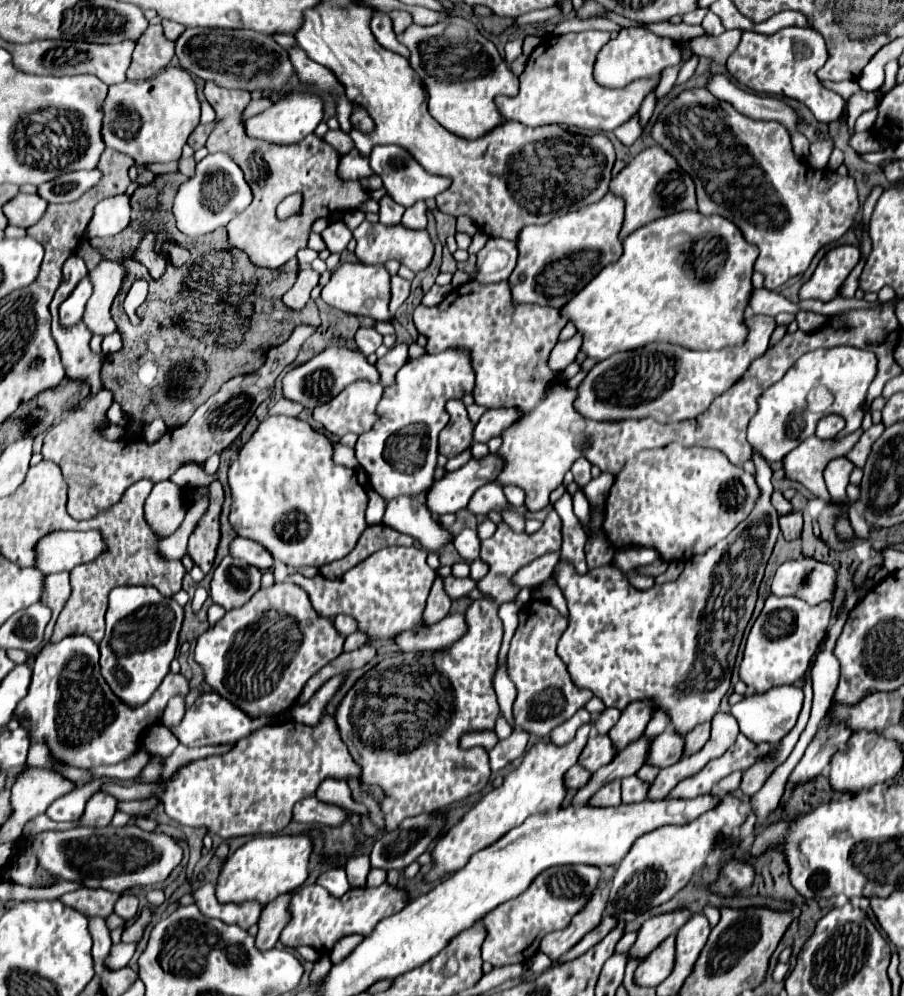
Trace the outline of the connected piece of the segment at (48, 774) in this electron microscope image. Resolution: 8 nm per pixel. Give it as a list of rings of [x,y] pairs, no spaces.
[[[26,767],[20,771],[12,785],[14,817],[6,823],[6,841],[18,837],[30,819],[46,813],[58,797],[72,789],[76,789],[76,783],[60,773],[40,767]]]

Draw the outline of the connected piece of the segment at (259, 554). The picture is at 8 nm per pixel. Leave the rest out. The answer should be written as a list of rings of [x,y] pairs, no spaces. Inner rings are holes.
[[[236,537],[230,543],[230,555],[238,557],[258,569],[266,569],[274,563],[270,553],[266,553],[266,549],[262,549],[262,545],[258,545],[256,541],[250,541],[250,539],[242,539],[242,537]]]

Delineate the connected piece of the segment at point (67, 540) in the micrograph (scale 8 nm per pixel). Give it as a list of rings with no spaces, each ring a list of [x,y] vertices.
[[[50,531],[36,543],[36,569],[46,573],[58,573],[58,571],[72,571],[80,563],[88,563],[96,559],[102,551],[106,551],[106,545],[98,531]]]

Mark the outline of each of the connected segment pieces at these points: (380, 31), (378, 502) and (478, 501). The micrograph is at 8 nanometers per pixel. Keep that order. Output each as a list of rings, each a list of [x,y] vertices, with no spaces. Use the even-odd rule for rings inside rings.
[[[374,9],[374,11],[372,11],[370,29],[372,29],[372,33],[374,33],[376,41],[378,41],[382,47],[394,51],[407,59],[409,58],[410,53],[408,49],[396,39],[390,15],[380,13],[380,11],[376,11],[376,9]]]
[[[374,489],[368,491],[368,497],[370,497],[370,501],[368,501],[368,509],[366,509],[366,521],[370,525],[374,525],[374,523],[382,521],[382,513],[384,513],[386,501]]]
[[[490,481],[486,485],[482,485],[470,499],[468,503],[468,511],[472,511],[474,515],[486,515],[490,511],[498,511],[502,513],[504,509],[518,513],[520,517],[524,517],[528,513],[528,507],[514,507],[506,501],[506,495],[502,491],[502,485],[498,485],[498,481]]]

